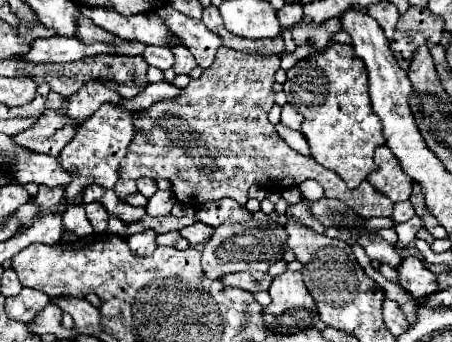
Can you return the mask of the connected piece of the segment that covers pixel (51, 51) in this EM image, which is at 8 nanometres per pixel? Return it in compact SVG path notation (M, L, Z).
M54 35L50 39L36 39L24 59L30 63L68 63L92 55L116 55L116 47L112 43L86 45L76 37Z

